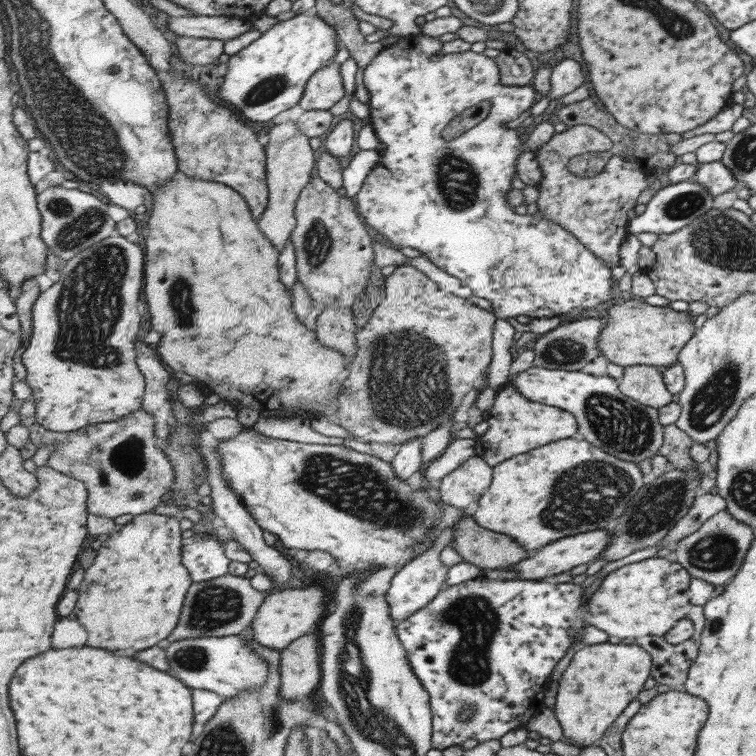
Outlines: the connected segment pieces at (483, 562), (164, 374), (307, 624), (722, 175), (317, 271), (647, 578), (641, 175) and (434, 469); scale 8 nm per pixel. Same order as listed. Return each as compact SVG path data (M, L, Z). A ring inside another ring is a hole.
M464 510L464 514L456 523L454 538L455 550L465 561L482 569L507 569L532 555L532 551L512 536L494 533L481 526L471 515L471 510Z
M141 337L138 338L136 342L138 365L148 382L143 407L151 414L155 414L161 406L165 406L165 402L169 402L168 384L170 376L167 368L163 366L163 362L159 360L160 353L156 346L150 350L152 355L139 355L139 348L150 347L147 342L141 340Z
M319 586L275 590L273 594L266 597L251 624L253 636L263 646L283 651L293 641L317 629L323 623L327 612L327 592Z
M718 161L705 164L697 163L695 175L693 175L690 181L701 184L703 188L706 188L711 197L731 190L737 184L733 174Z
M319 176L303 190L296 208L297 226L290 241L295 245L298 279L314 298L319 312L331 305L355 306L364 295L376 262L373 233L351 197L341 196L336 188Z
M650 557L629 563L607 574L590 600L590 624L610 634L614 641L661 636L689 612L691 575L677 562Z
M577 125L568 127L565 132L555 133L536 154L544 177L536 202L539 215L575 234L588 250L605 260L611 268L621 264L621 244L630 235L629 214L637 206L637 198L647 188L647 171L640 163L624 159L618 151L607 164L607 172L599 174L597 178L577 178L573 172L569 172L567 166L571 158L579 154L611 150L614 145L612 138L598 128Z
M457 439L445 449L441 458L437 458L426 468L427 480L439 480L457 470L463 463L476 456L476 439Z

